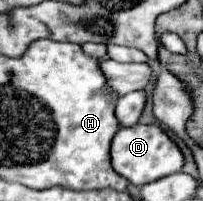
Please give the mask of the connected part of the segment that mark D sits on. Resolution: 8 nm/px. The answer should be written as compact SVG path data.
M133 125L133 127L121 127L113 141L111 141L111 165L113 169L125 177L133 185L145 185L155 179L161 179L163 175L171 175L181 171L183 167L183 153L179 147L167 137L167 133L161 131L159 125Z

